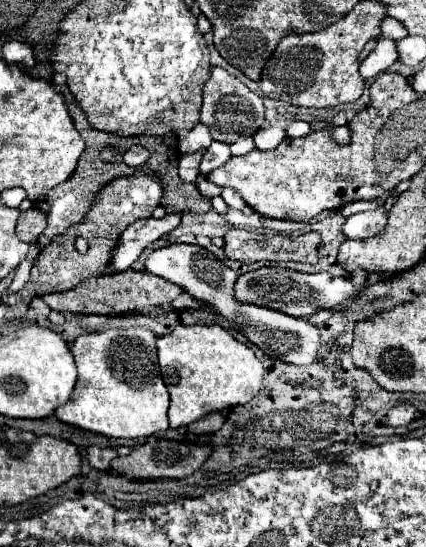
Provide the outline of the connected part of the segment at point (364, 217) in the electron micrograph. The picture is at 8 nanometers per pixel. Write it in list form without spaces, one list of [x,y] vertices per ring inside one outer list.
[[[378,206],[376,210],[352,214],[344,222],[344,234],[348,238],[370,238],[380,234],[386,228],[386,224],[388,224],[388,212],[384,210],[384,206]]]

